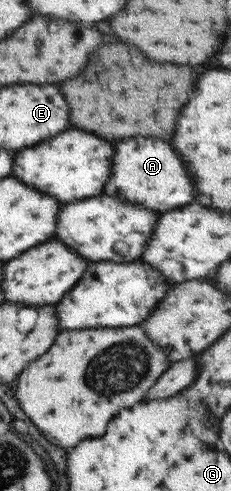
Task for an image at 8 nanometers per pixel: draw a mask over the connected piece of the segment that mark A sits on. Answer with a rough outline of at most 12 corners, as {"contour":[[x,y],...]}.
{"contour":[[114,142],[104,192],[172,210],[198,192],[176,148]]}

